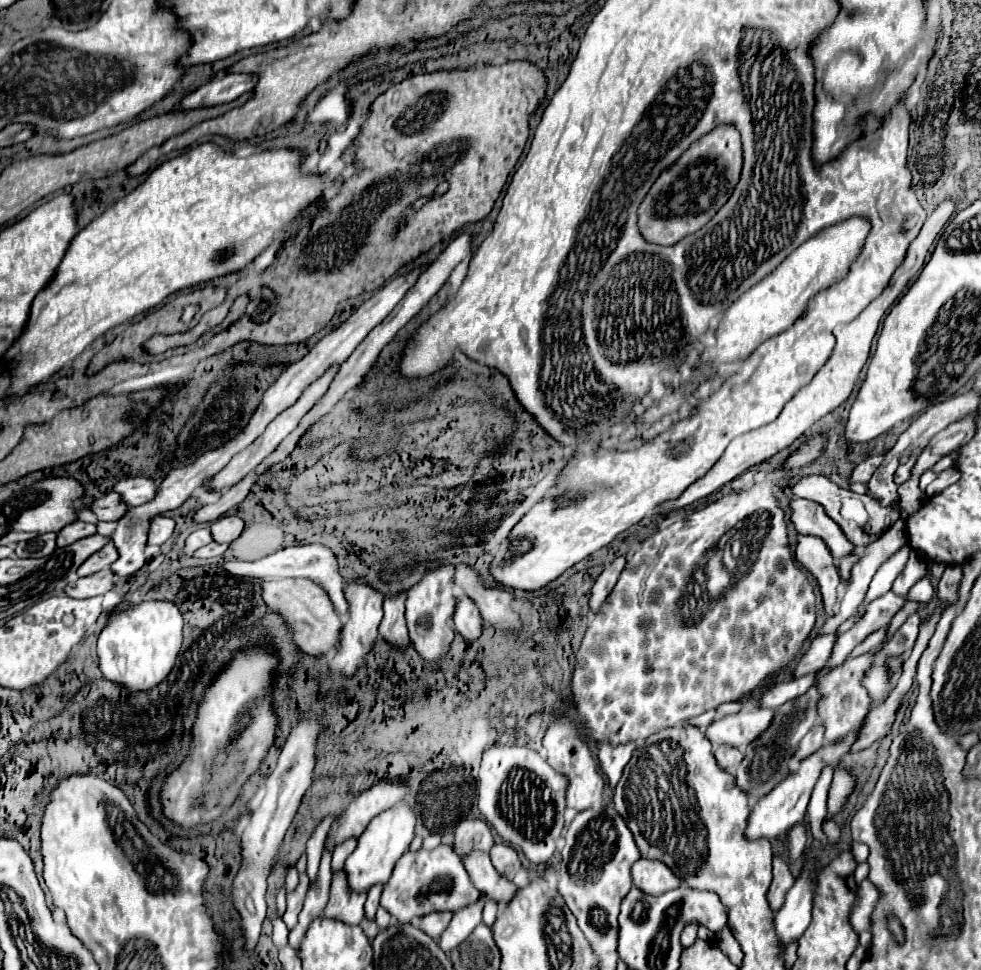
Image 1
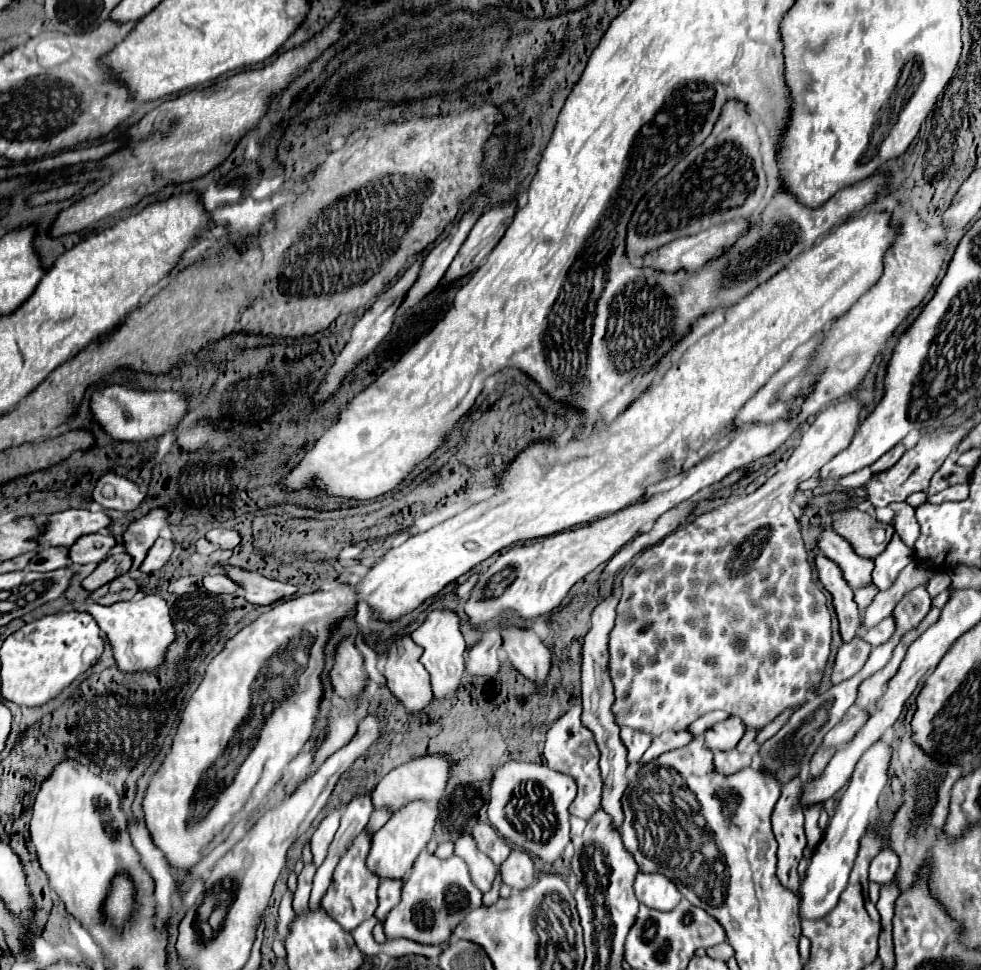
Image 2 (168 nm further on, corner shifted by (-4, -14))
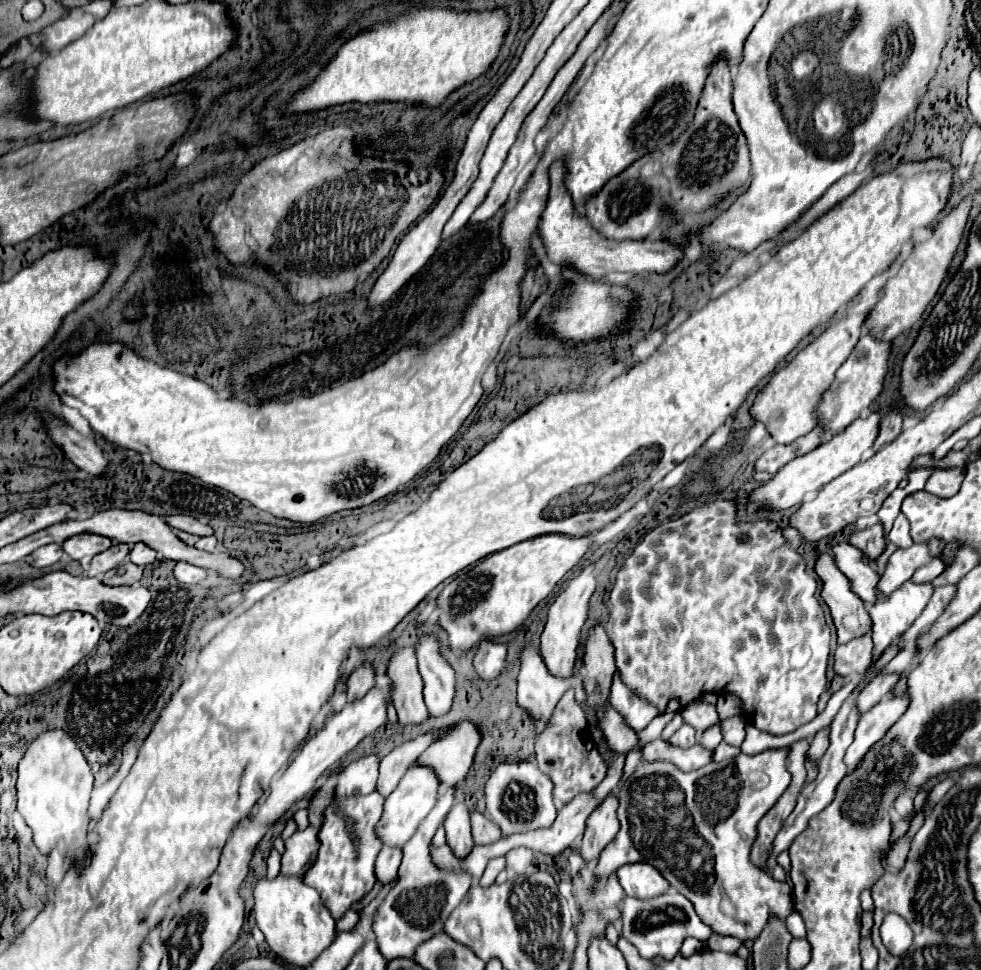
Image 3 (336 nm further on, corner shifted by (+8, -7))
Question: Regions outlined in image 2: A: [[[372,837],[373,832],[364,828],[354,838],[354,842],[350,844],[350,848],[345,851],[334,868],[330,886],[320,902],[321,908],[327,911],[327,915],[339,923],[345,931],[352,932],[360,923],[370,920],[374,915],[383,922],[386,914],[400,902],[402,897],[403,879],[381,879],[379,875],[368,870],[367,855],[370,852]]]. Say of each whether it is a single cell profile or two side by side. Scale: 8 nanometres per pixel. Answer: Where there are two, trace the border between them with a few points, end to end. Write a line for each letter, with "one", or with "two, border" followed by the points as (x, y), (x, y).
A: two, border (381, 879), (376, 891), (377, 904), (374, 911), (375, 914)

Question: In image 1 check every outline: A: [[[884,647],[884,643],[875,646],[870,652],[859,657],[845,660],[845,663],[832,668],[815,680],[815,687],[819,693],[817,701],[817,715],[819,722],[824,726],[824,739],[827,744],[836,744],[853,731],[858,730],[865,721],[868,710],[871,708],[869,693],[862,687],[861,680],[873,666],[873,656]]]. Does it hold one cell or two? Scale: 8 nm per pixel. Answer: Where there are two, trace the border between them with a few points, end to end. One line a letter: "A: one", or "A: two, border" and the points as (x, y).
A: one

